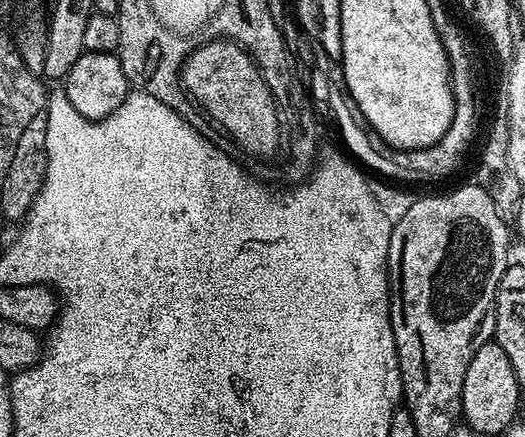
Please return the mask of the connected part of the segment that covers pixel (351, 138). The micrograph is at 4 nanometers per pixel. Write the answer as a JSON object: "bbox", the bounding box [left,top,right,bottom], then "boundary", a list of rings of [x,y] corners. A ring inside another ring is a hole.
{"bbox":[344,97,480,185],"boundary":[[[478,97],[473,101],[454,101],[454,114],[452,115],[452,123],[448,127],[448,131],[439,141],[423,149],[393,149],[386,142],[381,141],[379,137],[375,137],[367,132],[362,125],[357,129],[351,129],[344,136],[344,145],[347,145],[355,153],[353,156],[367,170],[375,169],[382,176],[379,178],[389,179],[394,183],[415,181],[418,185],[426,185],[429,181],[442,181],[445,177],[452,176],[461,167],[462,160],[465,159],[466,152],[469,151],[470,144],[474,141],[474,132],[478,129],[479,109],[480,101]]]}

